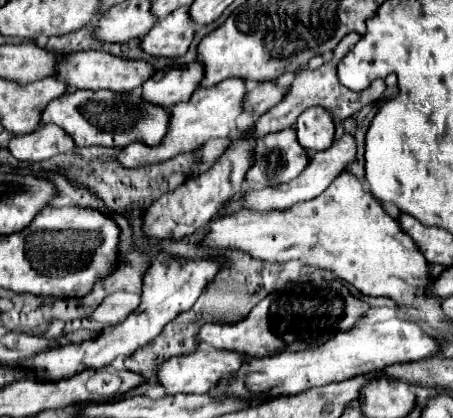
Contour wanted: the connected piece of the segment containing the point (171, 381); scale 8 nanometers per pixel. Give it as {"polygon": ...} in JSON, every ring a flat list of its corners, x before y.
{"polygon":[[200,344,196,348,196,352,192,354,184,354,184,356,172,356,168,360,164,360,158,366,158,384,164,388,166,396,174,396,174,394,206,394,208,388,212,388,212,384,216,384,216,380,220,380,220,376,228,376,228,372,236,372,236,368,240,368,240,364,244,364,244,356,236,354,236,352,220,352,218,348,212,348,208,344]]}

